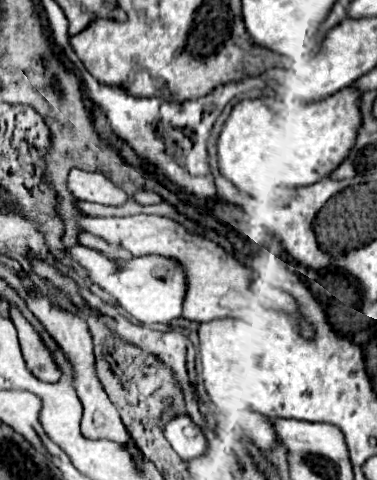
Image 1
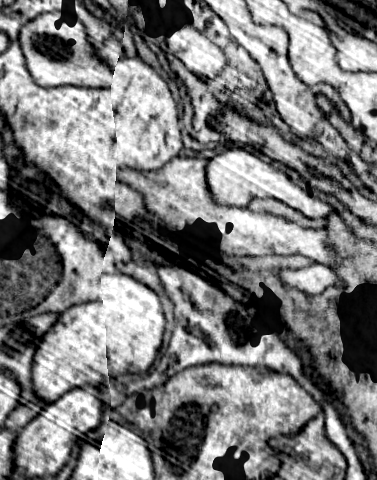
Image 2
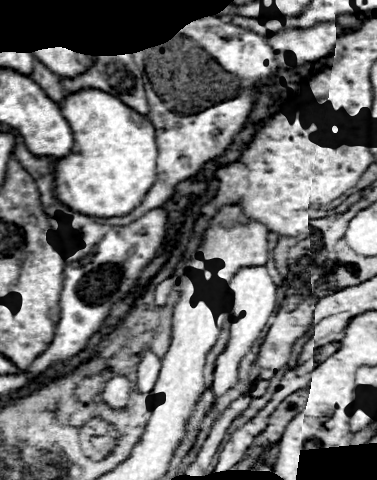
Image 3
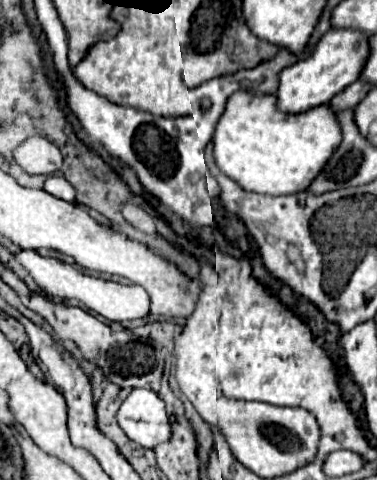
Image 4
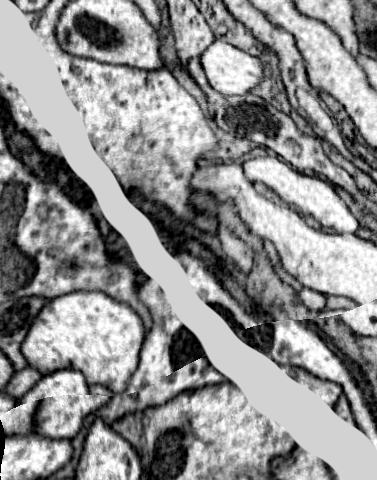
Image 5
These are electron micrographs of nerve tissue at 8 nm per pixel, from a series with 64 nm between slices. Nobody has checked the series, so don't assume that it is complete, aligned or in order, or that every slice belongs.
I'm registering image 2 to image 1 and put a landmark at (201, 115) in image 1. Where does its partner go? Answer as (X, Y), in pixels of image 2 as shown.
(178, 354)

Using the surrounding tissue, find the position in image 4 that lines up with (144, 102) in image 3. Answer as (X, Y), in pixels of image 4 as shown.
(329, 185)

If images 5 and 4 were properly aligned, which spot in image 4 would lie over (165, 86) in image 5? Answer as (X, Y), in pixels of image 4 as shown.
(200, 402)

